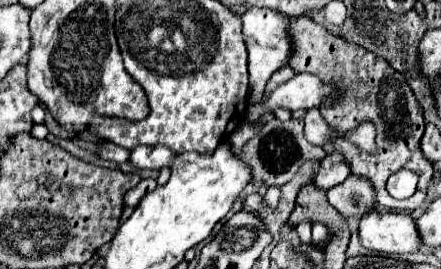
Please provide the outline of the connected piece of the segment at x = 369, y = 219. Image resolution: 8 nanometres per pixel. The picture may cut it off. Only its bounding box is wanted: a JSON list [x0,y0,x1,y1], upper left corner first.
[358,209,422,253]

